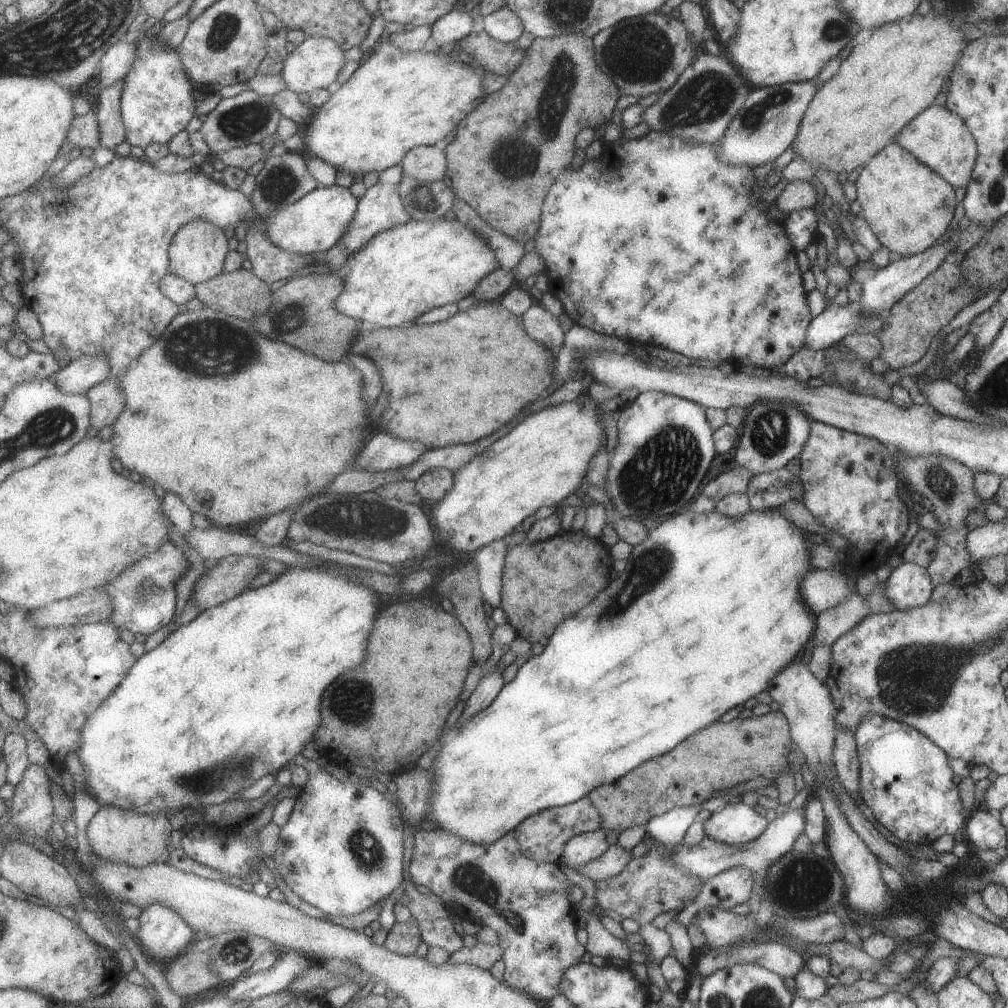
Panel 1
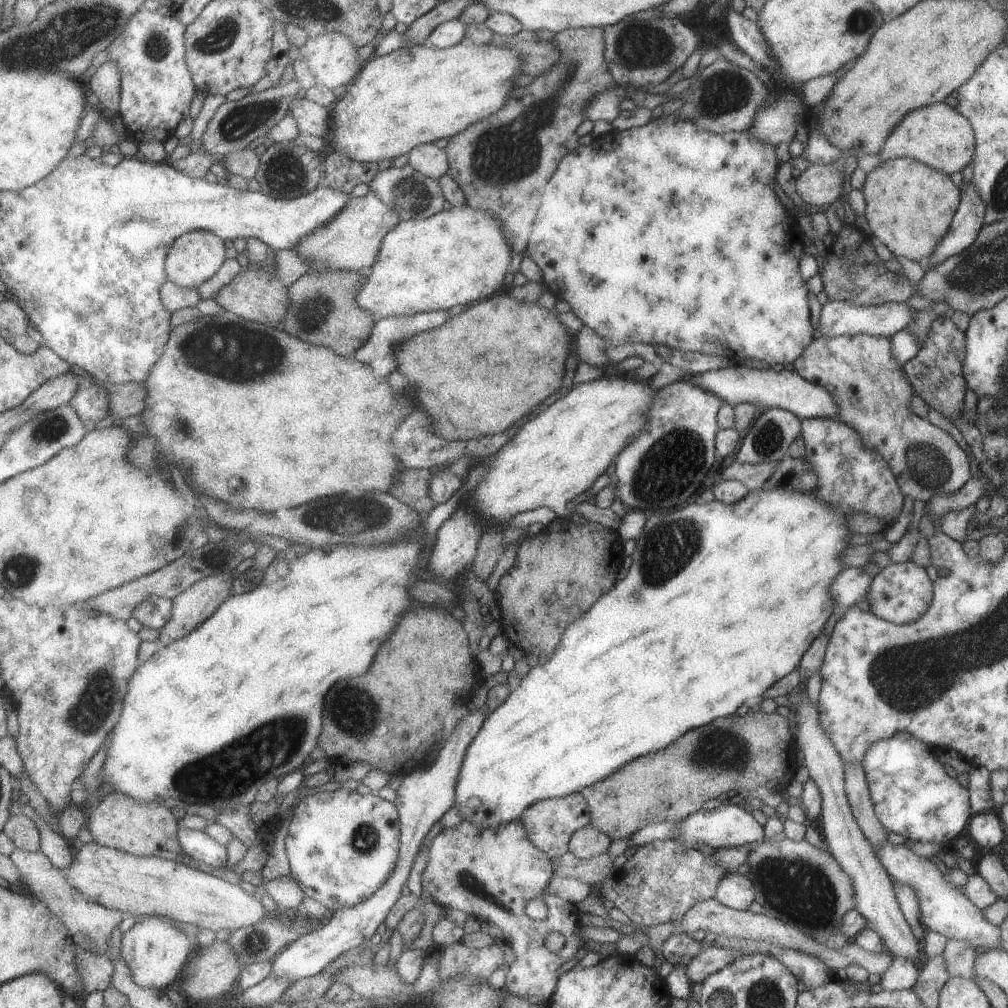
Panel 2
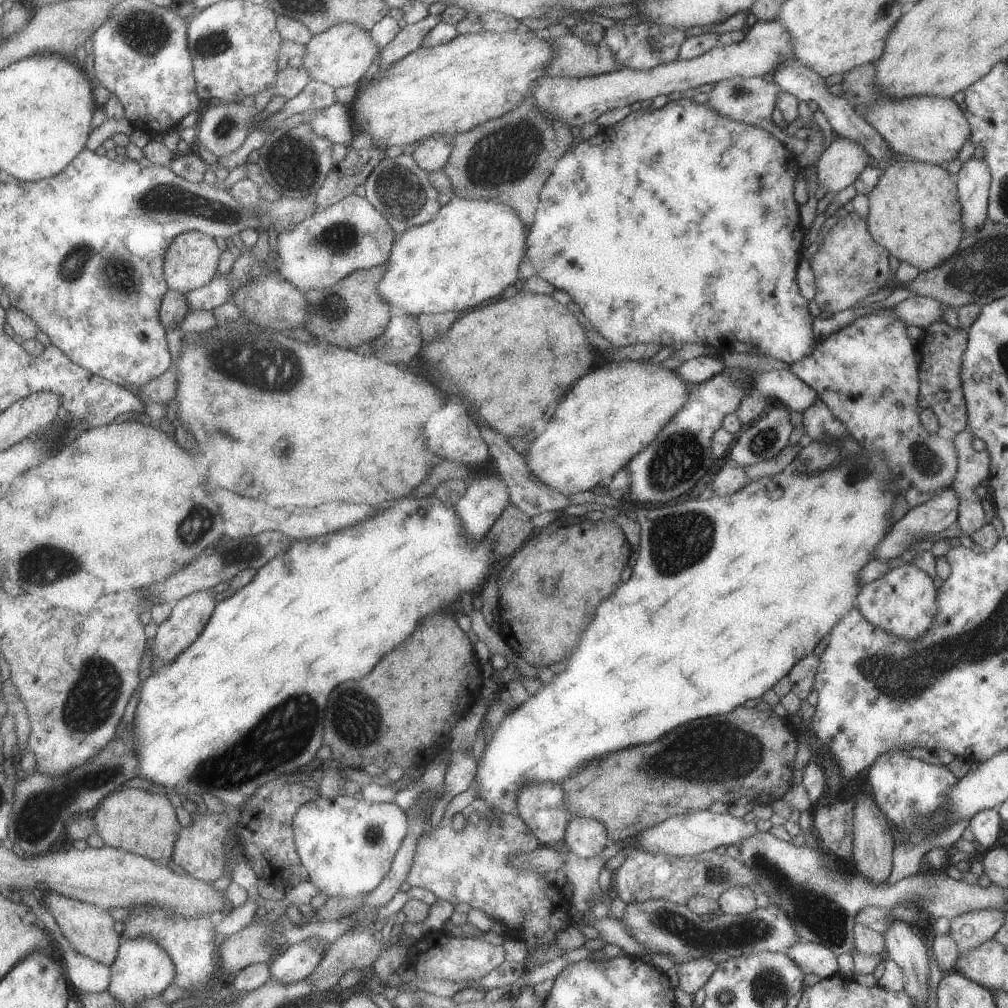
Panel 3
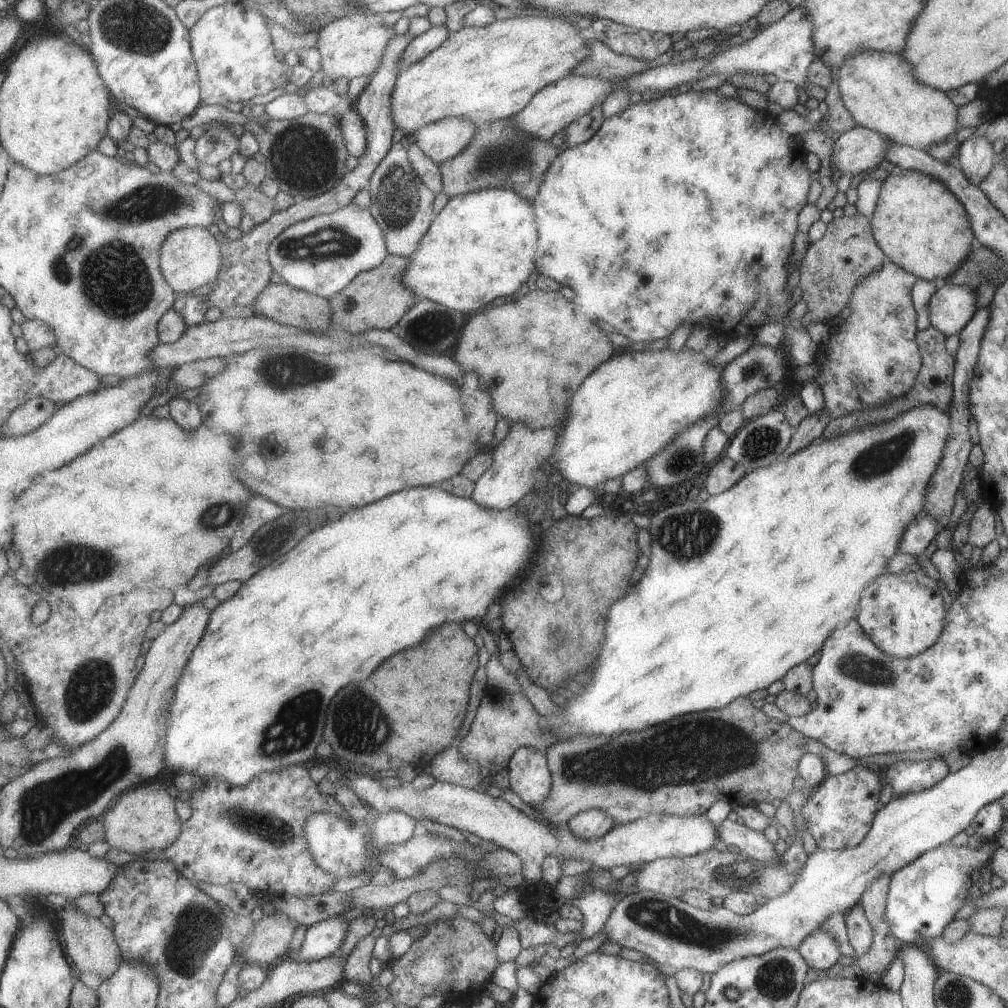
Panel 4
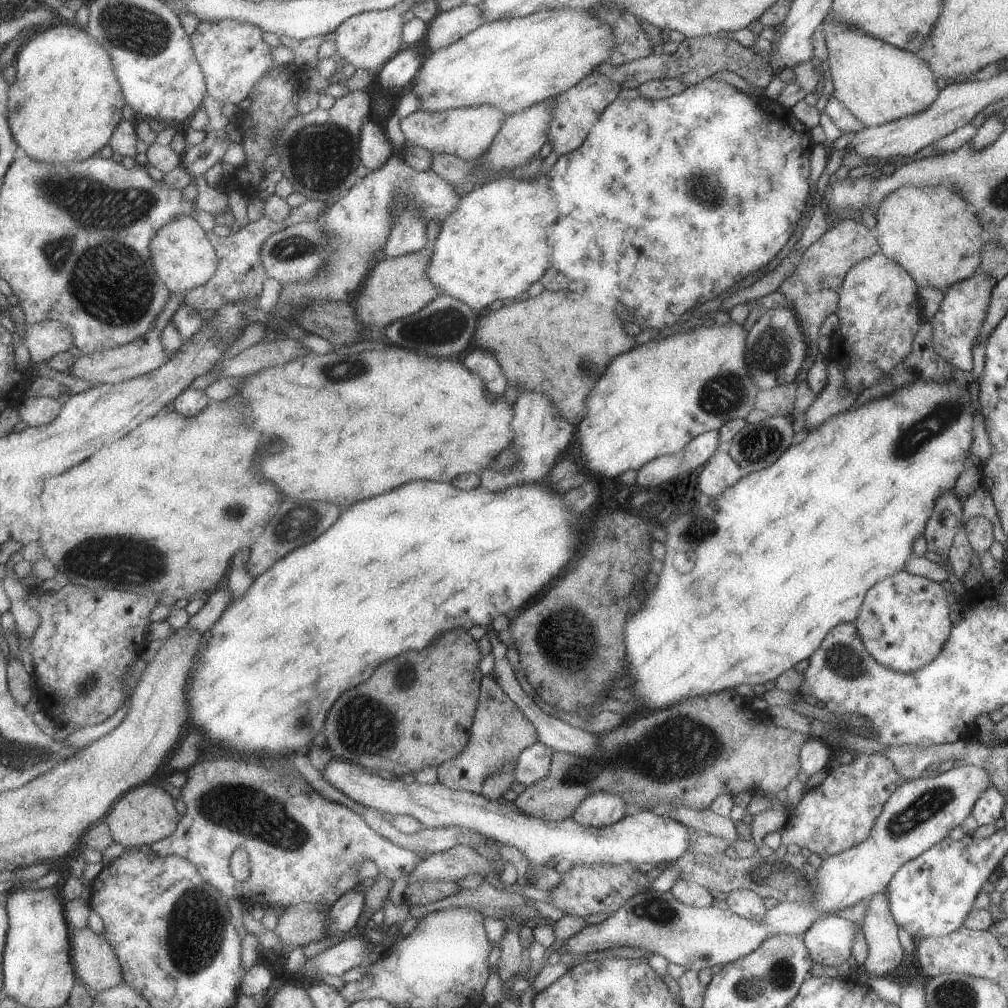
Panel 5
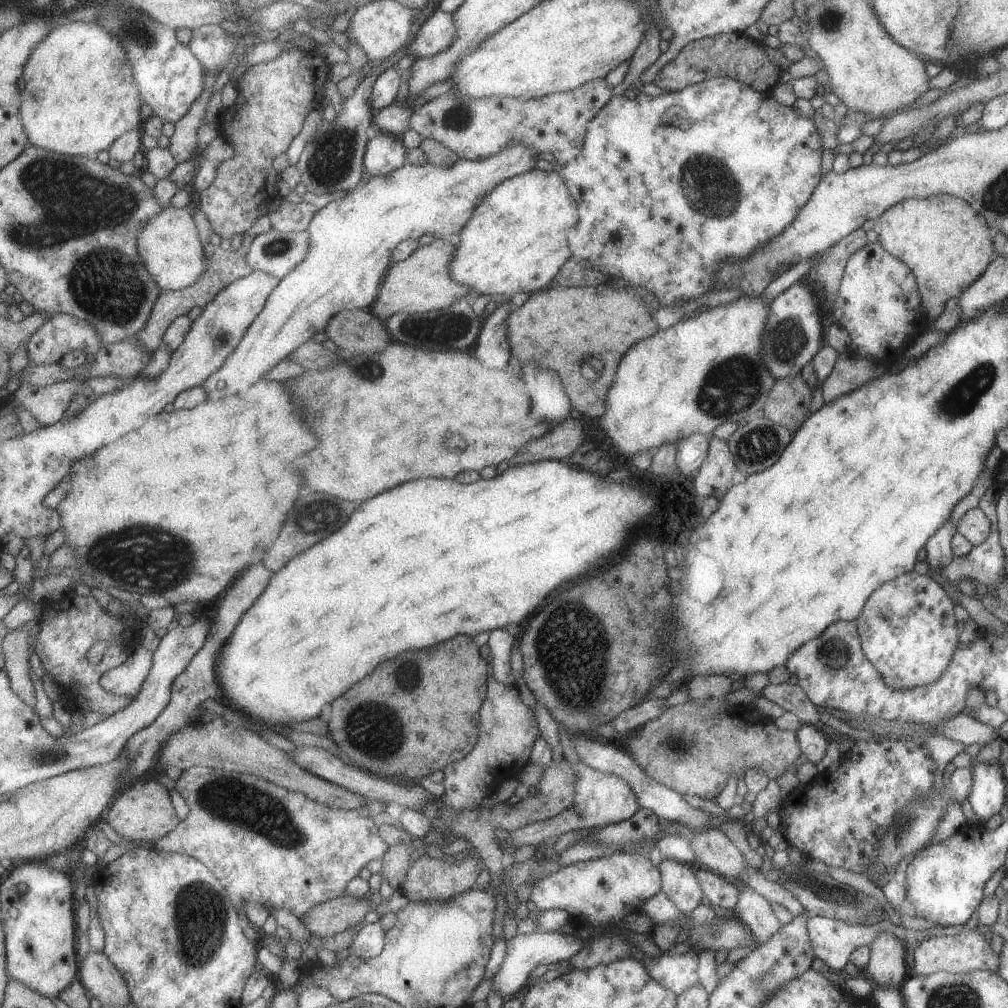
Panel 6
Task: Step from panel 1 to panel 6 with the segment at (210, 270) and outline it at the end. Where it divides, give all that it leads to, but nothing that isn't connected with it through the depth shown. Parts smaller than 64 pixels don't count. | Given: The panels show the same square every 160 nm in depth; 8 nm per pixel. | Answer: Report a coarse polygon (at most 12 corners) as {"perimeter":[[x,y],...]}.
{"perimeter":[[167,206],[138,234],[163,291],[207,270],[205,245],[186,207]]}

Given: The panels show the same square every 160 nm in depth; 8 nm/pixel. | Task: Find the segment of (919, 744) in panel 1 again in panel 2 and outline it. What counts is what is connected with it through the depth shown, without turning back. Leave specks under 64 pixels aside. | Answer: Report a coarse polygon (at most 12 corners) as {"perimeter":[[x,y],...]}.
{"perimeter":[[913,735],[861,765],[888,832],[942,845],[972,816],[967,789]]}

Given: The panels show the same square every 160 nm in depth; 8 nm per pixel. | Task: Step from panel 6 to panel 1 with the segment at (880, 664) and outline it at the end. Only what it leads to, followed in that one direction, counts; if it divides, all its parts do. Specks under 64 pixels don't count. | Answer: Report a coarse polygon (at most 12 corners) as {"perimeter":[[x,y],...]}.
{"perimeter":[[902,561],[881,593],[898,611],[933,596],[930,576],[917,562]]}

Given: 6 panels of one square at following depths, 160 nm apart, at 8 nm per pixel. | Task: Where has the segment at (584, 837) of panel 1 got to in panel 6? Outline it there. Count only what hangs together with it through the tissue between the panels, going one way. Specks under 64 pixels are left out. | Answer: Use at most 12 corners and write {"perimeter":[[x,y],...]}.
{"perimeter":[[563,724],[559,742],[574,770],[561,813],[511,831],[517,847],[570,830],[627,820],[630,786],[580,761]]}

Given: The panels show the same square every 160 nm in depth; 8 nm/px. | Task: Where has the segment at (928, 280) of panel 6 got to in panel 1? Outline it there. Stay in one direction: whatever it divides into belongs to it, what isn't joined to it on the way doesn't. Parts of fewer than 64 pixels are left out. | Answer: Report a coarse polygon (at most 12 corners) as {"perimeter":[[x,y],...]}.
{"perimeter":[[893,141],[854,184],[889,252],[920,253],[947,230],[950,184]]}

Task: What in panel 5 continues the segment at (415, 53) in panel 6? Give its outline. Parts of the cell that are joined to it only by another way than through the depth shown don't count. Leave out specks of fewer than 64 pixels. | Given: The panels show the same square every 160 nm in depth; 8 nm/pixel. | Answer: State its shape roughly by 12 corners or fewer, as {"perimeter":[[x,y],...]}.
{"perimeter":[[475,5],[441,10],[429,24],[427,44],[437,52],[483,23]]}

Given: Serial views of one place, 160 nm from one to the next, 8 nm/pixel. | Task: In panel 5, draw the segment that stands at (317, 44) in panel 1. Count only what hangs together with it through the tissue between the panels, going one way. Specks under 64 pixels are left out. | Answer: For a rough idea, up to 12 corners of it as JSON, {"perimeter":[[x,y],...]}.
{"perimeter":[[398,6],[356,14],[337,58],[379,72],[405,48]]}

